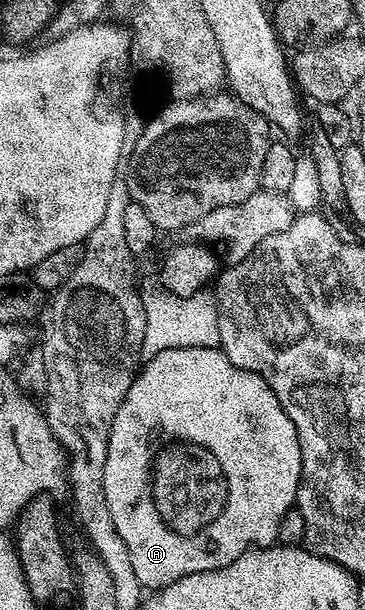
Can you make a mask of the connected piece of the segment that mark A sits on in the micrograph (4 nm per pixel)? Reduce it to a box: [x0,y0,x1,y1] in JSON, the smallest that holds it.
[105,348,301,588]

